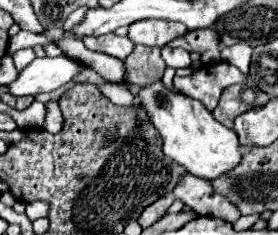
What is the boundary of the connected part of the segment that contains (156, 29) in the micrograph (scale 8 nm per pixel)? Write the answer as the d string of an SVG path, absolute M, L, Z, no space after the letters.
M142 19L128 27L128 39L136 45L148 45L148 47L164 47L172 39L184 35L188 29L176 21L164 21L164 19Z

